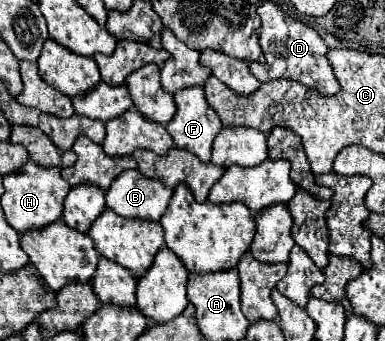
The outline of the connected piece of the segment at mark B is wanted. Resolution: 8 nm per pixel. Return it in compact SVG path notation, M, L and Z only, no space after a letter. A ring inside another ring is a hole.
M138 170L122 172L106 192L106 206L124 218L140 218L158 222L170 202L172 190L142 176Z

